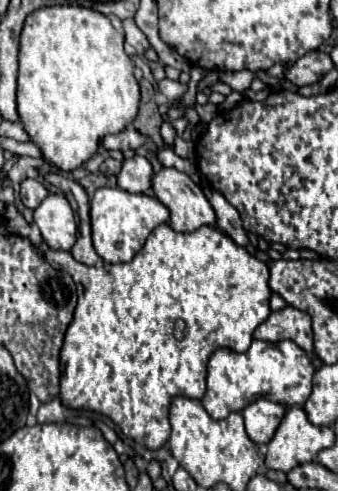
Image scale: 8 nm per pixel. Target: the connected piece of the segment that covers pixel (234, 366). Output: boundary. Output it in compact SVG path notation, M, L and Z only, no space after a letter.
M254 339L246 353L234 353L230 349L218 349L208 361L208 389L202 397L202 405L216 421L226 419L232 411L242 411L254 399L270 399L282 405L304 405L312 391L314 367L306 359L306 353L294 345L294 341L258 341Z

